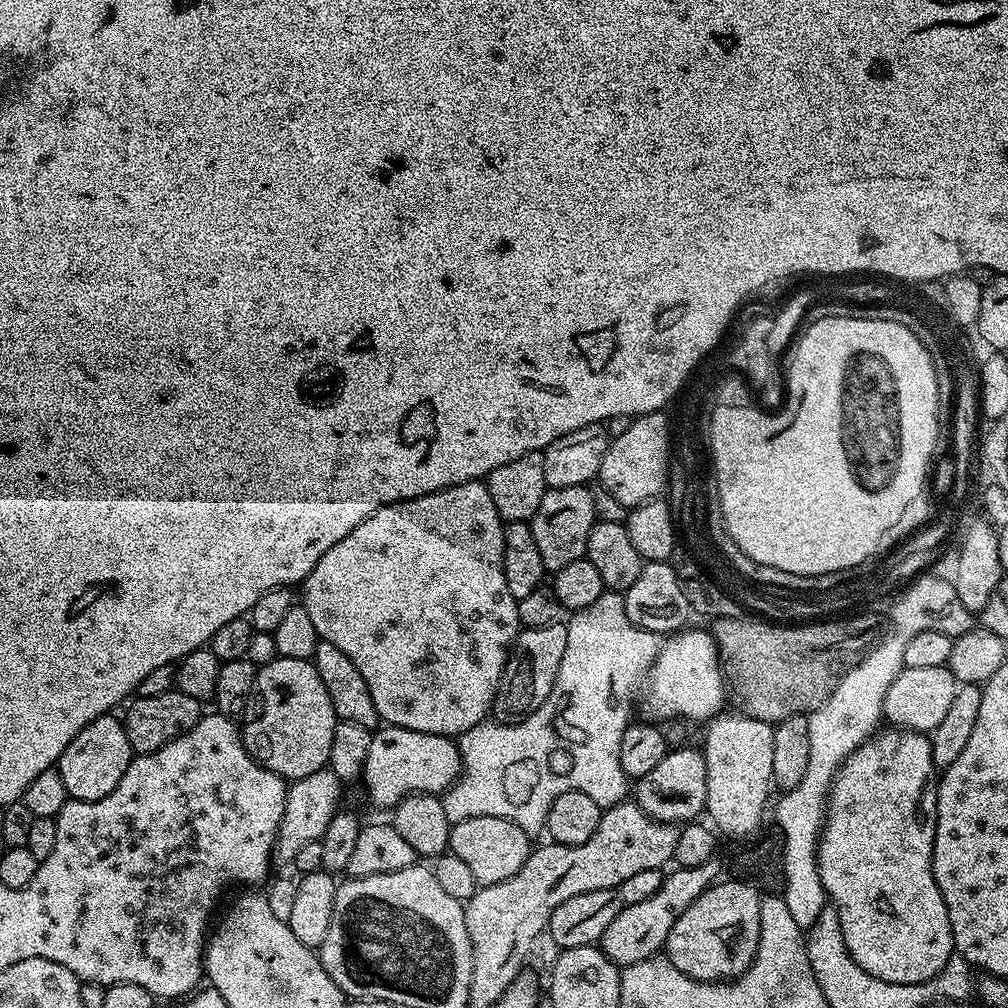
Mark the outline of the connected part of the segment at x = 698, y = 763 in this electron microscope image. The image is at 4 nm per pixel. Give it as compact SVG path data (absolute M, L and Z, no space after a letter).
M673 747L646 774L634 784L634 803L650 818L660 820L664 824L683 826L695 821L696 816L705 811L706 802L706 762L703 751L696 748Z

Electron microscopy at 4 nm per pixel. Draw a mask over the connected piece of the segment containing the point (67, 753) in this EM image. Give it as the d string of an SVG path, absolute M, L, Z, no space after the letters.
M109 714L94 718L94 722L87 724L60 756L58 771L71 799L101 800L114 790L114 786L118 786L118 782L122 782L122 774L126 774L126 766L130 766L134 753L123 723L114 717Z

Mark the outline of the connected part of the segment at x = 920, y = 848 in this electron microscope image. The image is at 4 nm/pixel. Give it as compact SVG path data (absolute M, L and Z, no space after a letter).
M886 728L858 746L836 772L828 789L816 865L827 899L837 910L850 958L884 982L927 984L954 955L950 914L946 914L942 890L938 890L932 873L938 769L932 757L932 741L925 733Z

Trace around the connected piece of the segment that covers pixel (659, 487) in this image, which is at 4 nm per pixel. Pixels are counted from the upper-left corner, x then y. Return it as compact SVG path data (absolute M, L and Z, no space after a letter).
M658 411L635 417L631 426L623 431L623 435L610 440L602 458L599 483L606 490L610 490L610 494L614 494L614 498L618 498L618 502L622 502L622 506L629 510L648 500L657 499L669 483L664 459L667 443L673 439L674 432L672 428L668 429L668 420L664 415L663 411Z

